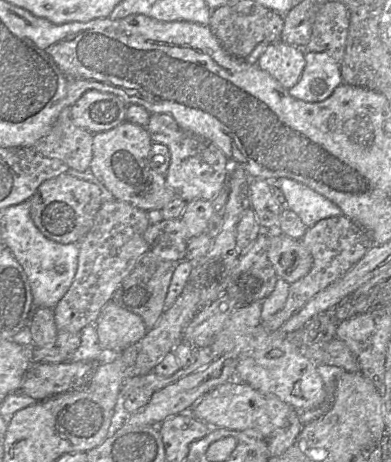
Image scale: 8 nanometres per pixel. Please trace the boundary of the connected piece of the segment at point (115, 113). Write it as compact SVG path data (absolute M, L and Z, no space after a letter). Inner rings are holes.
M88 90L70 106L71 120L91 133L108 131L126 120L126 107L114 94Z

